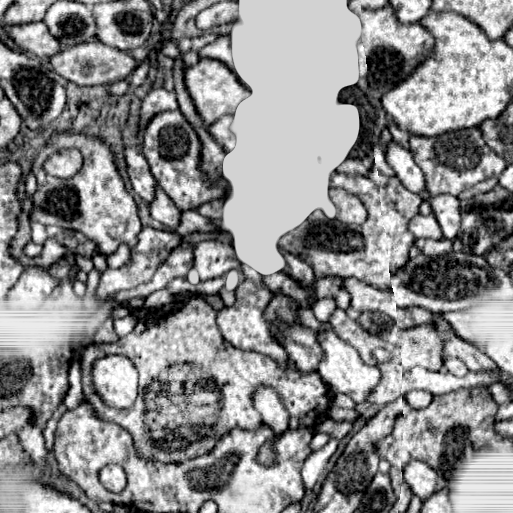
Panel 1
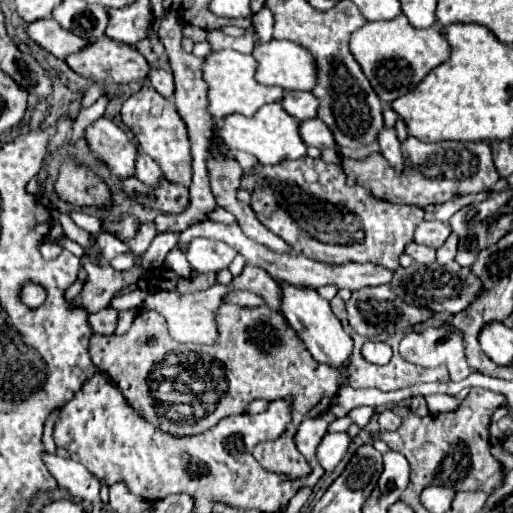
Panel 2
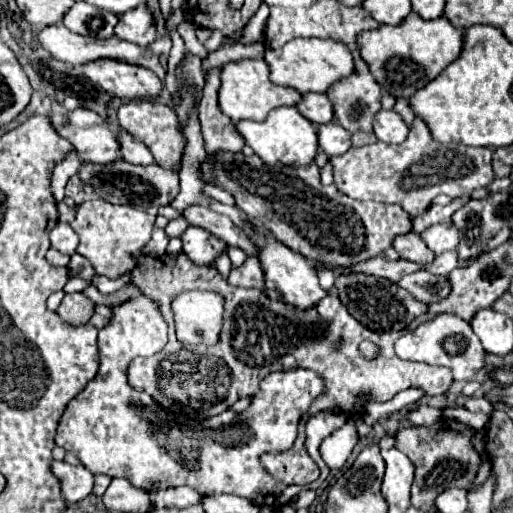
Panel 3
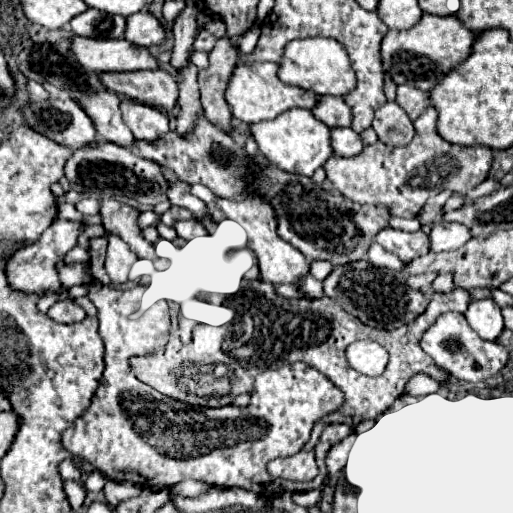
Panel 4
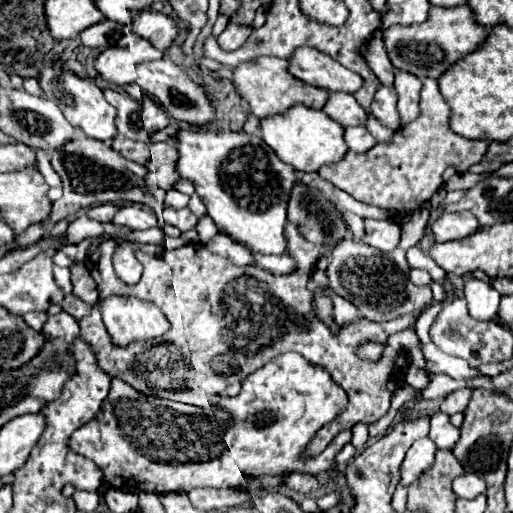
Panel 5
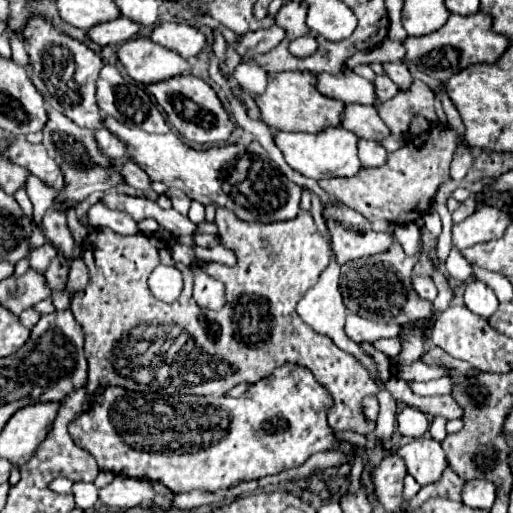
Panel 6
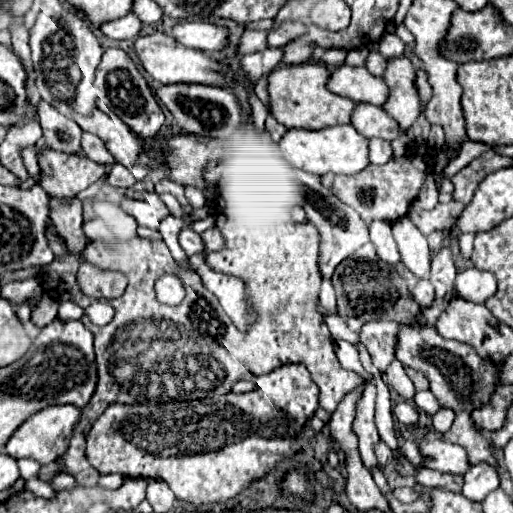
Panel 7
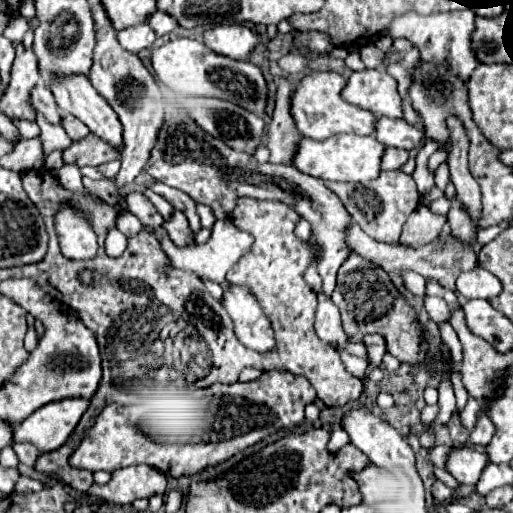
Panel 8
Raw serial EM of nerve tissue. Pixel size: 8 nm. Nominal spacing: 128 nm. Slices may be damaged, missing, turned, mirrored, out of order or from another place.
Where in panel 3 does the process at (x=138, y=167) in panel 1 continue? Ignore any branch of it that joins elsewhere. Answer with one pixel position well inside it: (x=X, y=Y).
(x=95, y=140)

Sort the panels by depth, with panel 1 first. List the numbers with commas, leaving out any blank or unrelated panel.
1, 2, 3, 4, 5, 6, 7, 8

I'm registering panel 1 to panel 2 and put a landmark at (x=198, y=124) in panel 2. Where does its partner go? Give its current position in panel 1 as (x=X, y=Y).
(x=198, y=132)

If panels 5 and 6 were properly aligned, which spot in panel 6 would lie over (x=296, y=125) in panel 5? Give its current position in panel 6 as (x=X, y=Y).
(x=298, y=133)

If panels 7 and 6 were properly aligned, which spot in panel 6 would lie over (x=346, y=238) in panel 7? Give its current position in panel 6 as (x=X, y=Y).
(x=350, y=244)

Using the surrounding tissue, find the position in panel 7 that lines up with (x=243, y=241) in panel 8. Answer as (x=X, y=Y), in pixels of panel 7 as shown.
(x=239, y=235)

